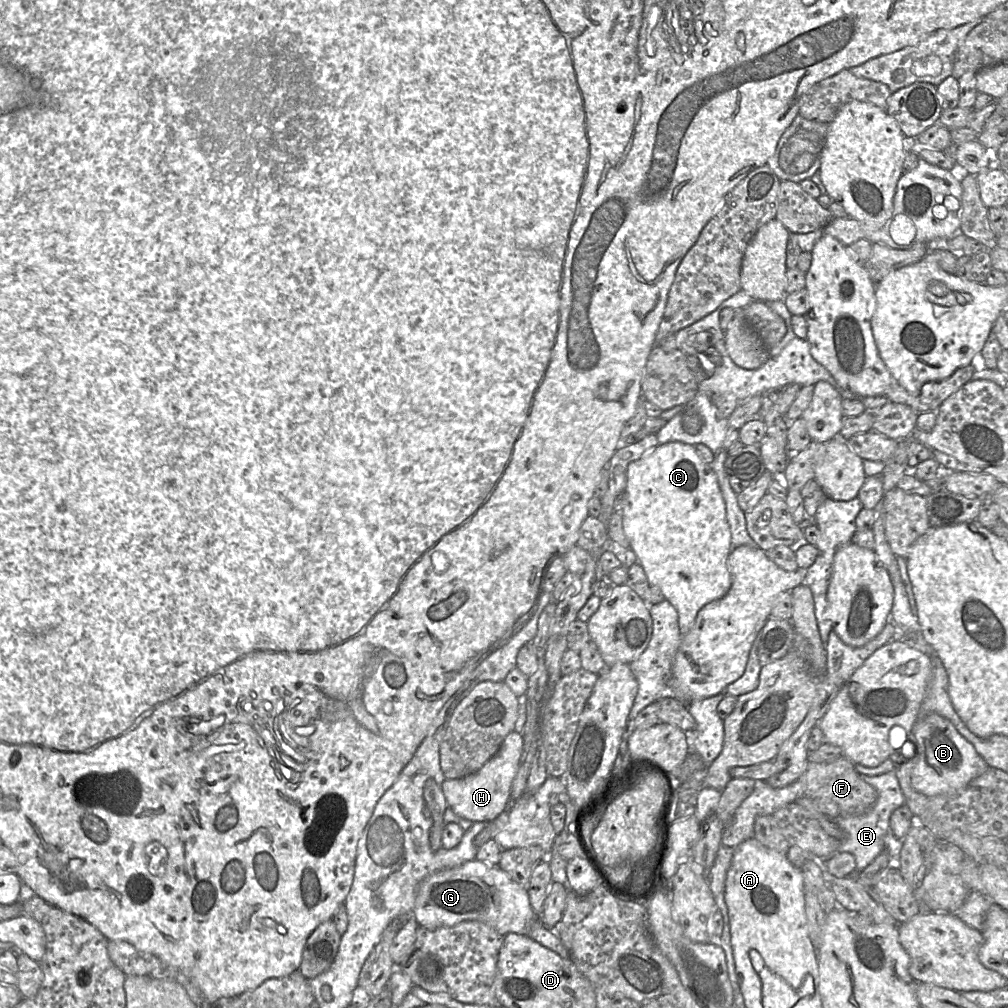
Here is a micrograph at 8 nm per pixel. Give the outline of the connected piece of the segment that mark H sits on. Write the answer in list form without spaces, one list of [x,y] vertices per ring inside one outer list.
[[[512,731],[503,740],[497,753],[476,772],[462,778],[444,779],[441,790],[448,807],[459,817],[472,822],[490,822],[511,803],[511,788],[517,774],[524,747],[521,733]]]

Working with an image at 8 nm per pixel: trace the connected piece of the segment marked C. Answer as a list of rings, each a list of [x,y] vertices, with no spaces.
[[[669,442],[658,444],[649,453],[629,464],[627,469],[627,482],[624,492],[626,503],[622,511],[624,531],[629,539],[630,547],[637,556],[637,562],[643,567],[650,585],[657,586],[678,612],[679,629],[682,636],[693,628],[698,612],[708,603],[724,597],[731,585],[732,577],[727,567],[728,556],[731,552],[731,531],[726,519],[725,501],[720,491],[715,472],[709,464],[704,463],[694,446]]]

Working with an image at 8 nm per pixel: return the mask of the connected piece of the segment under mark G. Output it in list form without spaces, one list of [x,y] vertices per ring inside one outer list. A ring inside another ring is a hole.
[[[474,859],[455,868],[425,878],[419,885],[413,916],[419,926],[450,927],[462,921],[487,923],[502,936],[513,932],[527,935],[538,916],[532,909],[525,887],[514,881],[498,865]]]

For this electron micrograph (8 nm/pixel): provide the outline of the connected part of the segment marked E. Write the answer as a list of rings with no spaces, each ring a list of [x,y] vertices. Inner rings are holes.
[[[894,771],[877,776],[861,775],[861,777],[872,783],[872,787],[875,788],[877,792],[875,803],[860,815],[844,815],[834,819],[846,834],[846,838],[840,841],[838,852],[852,854],[858,872],[867,868],[887,848],[898,848],[901,841],[896,840],[890,833],[890,817],[894,810],[905,805],[905,796]]]

